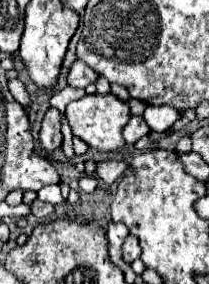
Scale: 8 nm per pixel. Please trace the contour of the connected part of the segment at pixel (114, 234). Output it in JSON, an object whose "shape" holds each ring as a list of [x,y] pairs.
{"shape":[[[111,222],[109,228],[107,228],[107,240],[109,240],[109,258],[115,262],[115,266],[119,268],[125,268],[125,262],[123,262],[123,254],[121,254],[121,246],[123,246],[123,240],[129,236],[129,230],[123,226],[123,224],[117,224],[117,222]]]}

